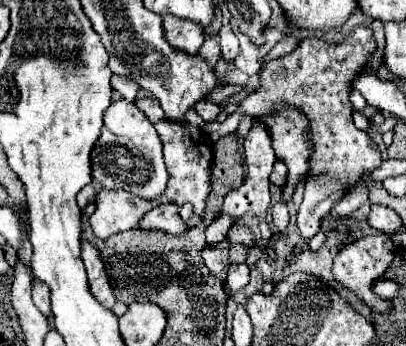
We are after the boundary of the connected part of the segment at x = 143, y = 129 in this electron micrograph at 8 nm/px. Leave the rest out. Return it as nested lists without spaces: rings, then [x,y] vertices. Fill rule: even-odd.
[[[116,100],[104,114],[102,136],[92,150],[92,176],[110,190],[128,190],[142,198],[158,198],[166,190],[168,172],[162,158],[162,142],[142,110],[134,102]]]

